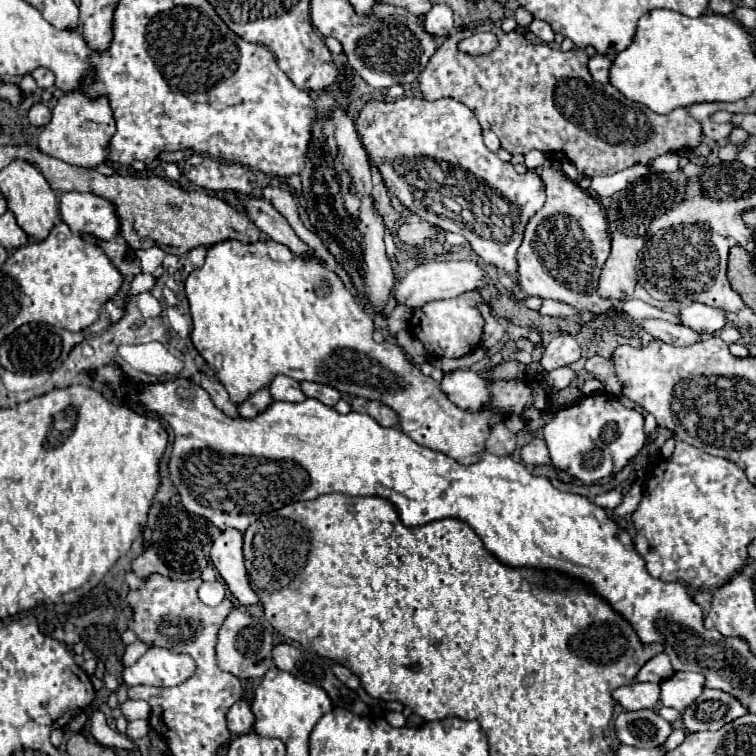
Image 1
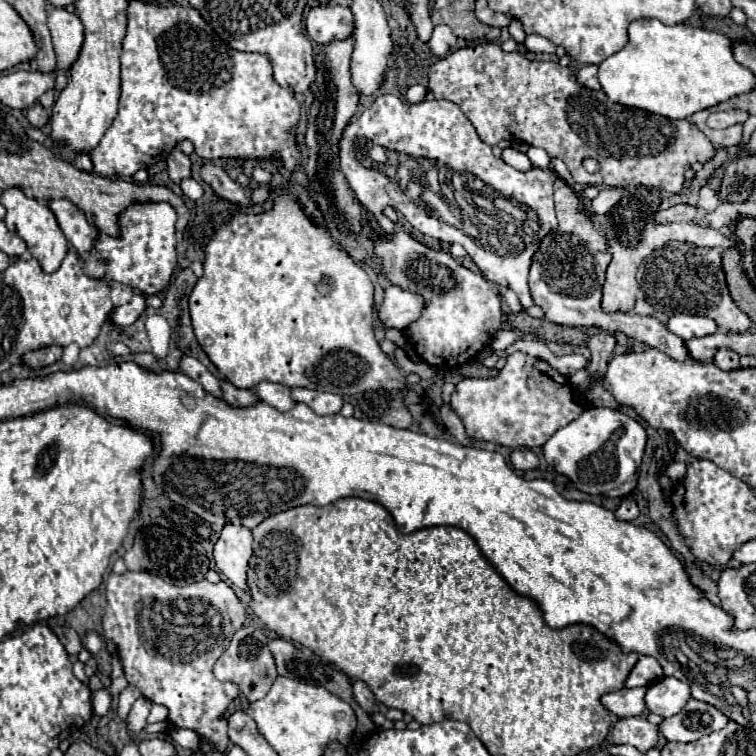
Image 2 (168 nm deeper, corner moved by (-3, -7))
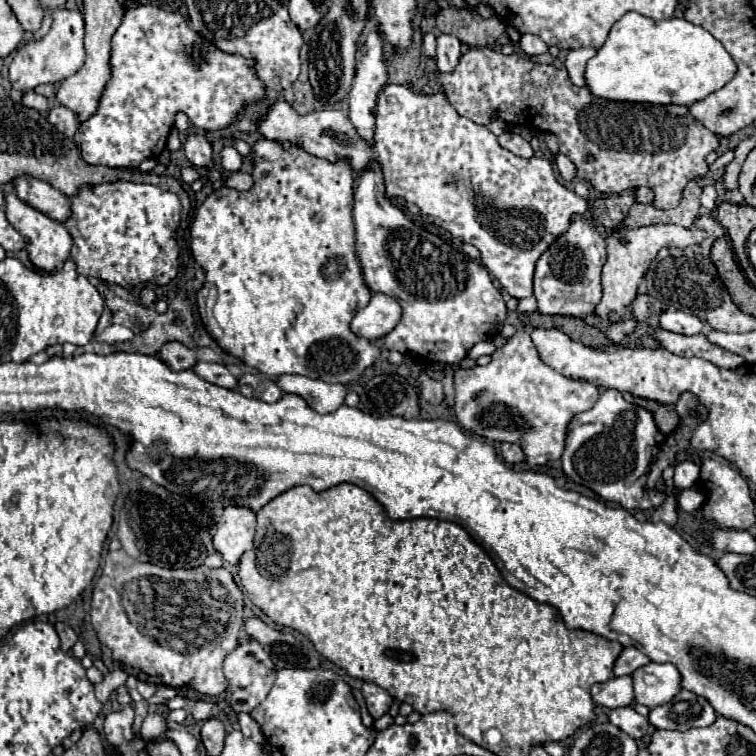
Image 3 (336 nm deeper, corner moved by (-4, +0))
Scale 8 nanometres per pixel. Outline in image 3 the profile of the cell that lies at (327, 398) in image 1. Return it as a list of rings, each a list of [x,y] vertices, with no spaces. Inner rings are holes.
[[[281,376],[277,384],[283,392],[305,398],[305,402],[319,414],[337,410],[347,394],[347,388],[343,384],[327,384],[323,380],[311,380],[307,376]]]

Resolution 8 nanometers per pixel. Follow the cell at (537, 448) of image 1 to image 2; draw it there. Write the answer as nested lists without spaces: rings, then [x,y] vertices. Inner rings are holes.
[[[514,449],[512,455],[510,455],[510,463],[512,463],[514,469],[518,469],[518,471],[536,469],[536,467],[538,467],[538,457],[536,457],[536,453],[532,453],[530,449]]]

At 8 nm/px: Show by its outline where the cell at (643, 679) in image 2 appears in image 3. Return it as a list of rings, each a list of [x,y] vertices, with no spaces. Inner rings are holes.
[[[629,646],[629,648],[625,648],[625,650],[621,652],[621,656],[617,658],[613,674],[615,674],[615,676],[629,676],[629,674],[633,674],[637,668],[643,668],[643,666],[649,664],[649,662],[651,662],[649,656],[645,656],[641,650]]]

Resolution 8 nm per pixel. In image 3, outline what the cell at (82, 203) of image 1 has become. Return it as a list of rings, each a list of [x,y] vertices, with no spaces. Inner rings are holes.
[[[21,176],[9,186],[23,202],[41,210],[49,218],[57,222],[67,222],[71,218],[71,200],[63,196],[57,188],[43,180],[35,180],[31,176]]]

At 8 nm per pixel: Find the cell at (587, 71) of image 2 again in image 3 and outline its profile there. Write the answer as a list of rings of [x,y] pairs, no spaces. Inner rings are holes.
[[[579,48],[571,50],[565,58],[565,68],[569,72],[569,78],[575,86],[585,86],[585,64],[589,58],[593,58],[597,52],[593,48]]]

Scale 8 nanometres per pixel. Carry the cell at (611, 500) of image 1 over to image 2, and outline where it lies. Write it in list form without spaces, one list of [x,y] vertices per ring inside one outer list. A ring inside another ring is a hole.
[[[628,495],[626,499],[622,499],[620,507],[616,509],[616,517],[618,517],[620,521],[634,521],[634,519],[638,517],[638,507],[636,507],[634,497]]]

